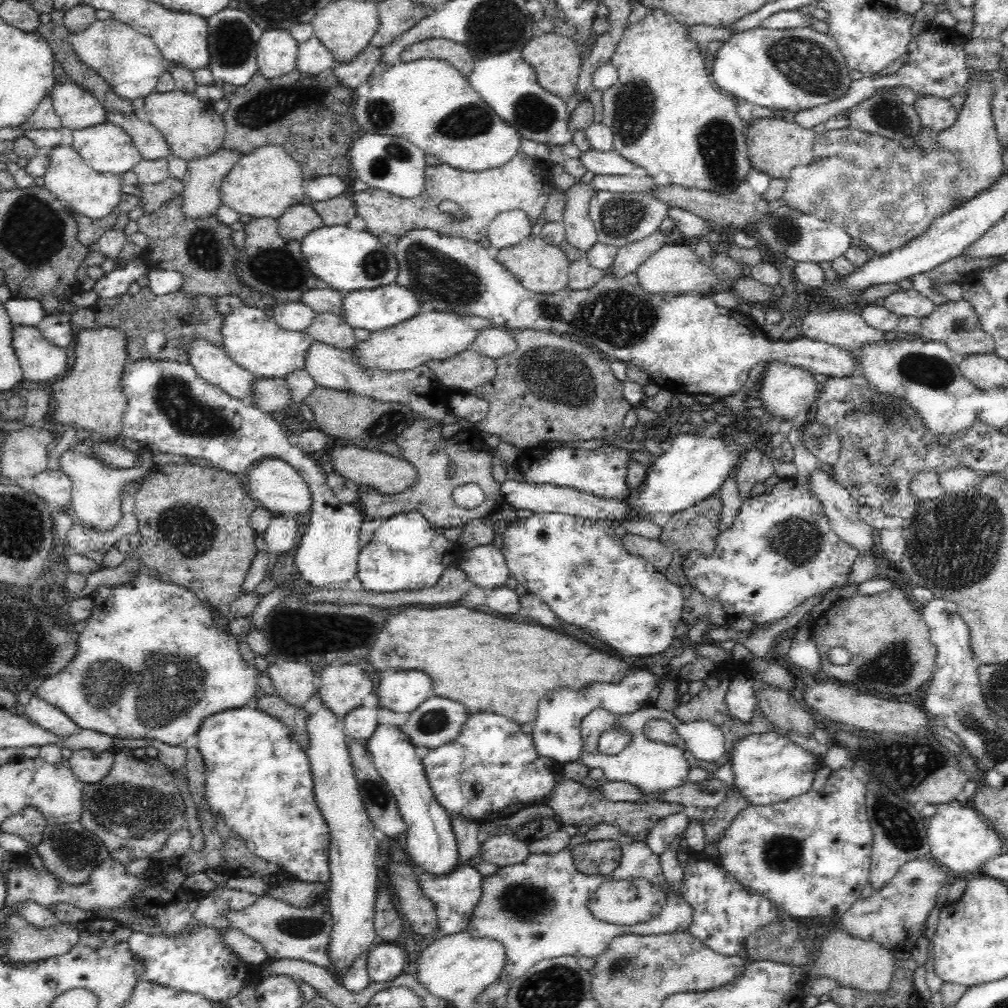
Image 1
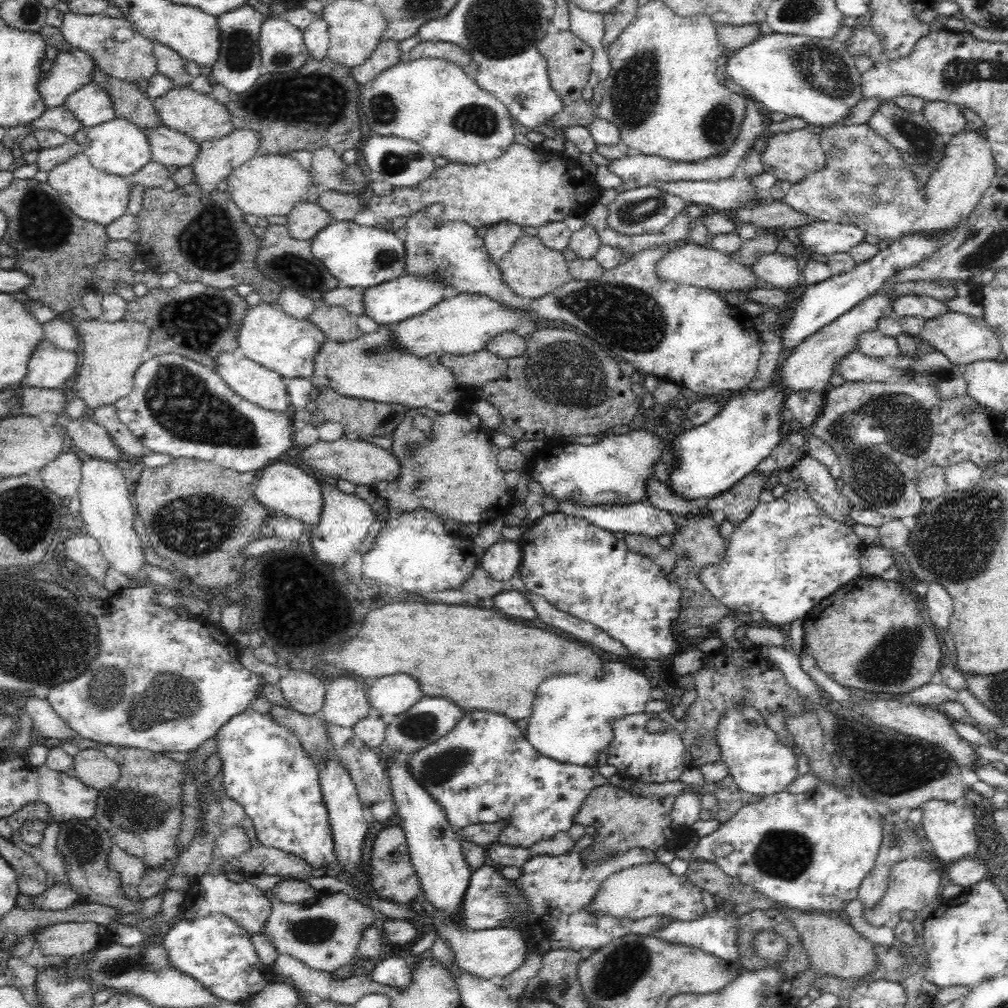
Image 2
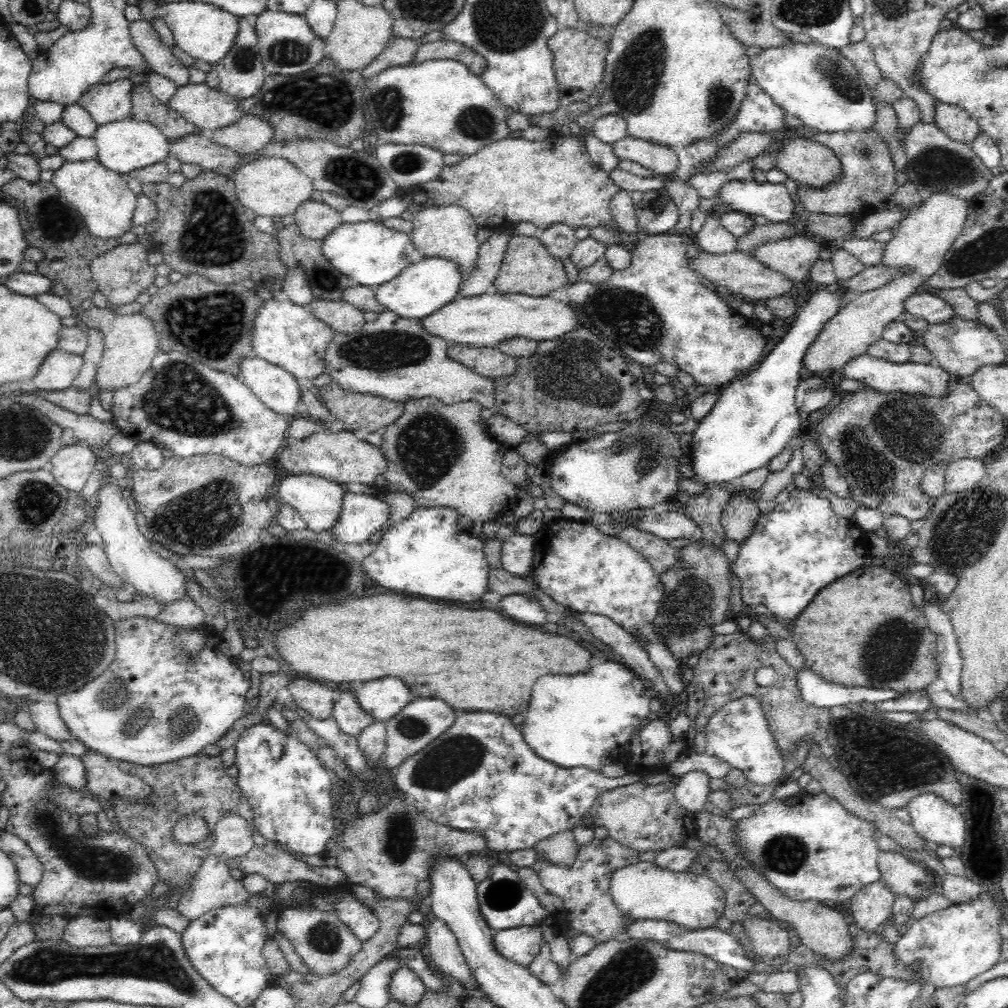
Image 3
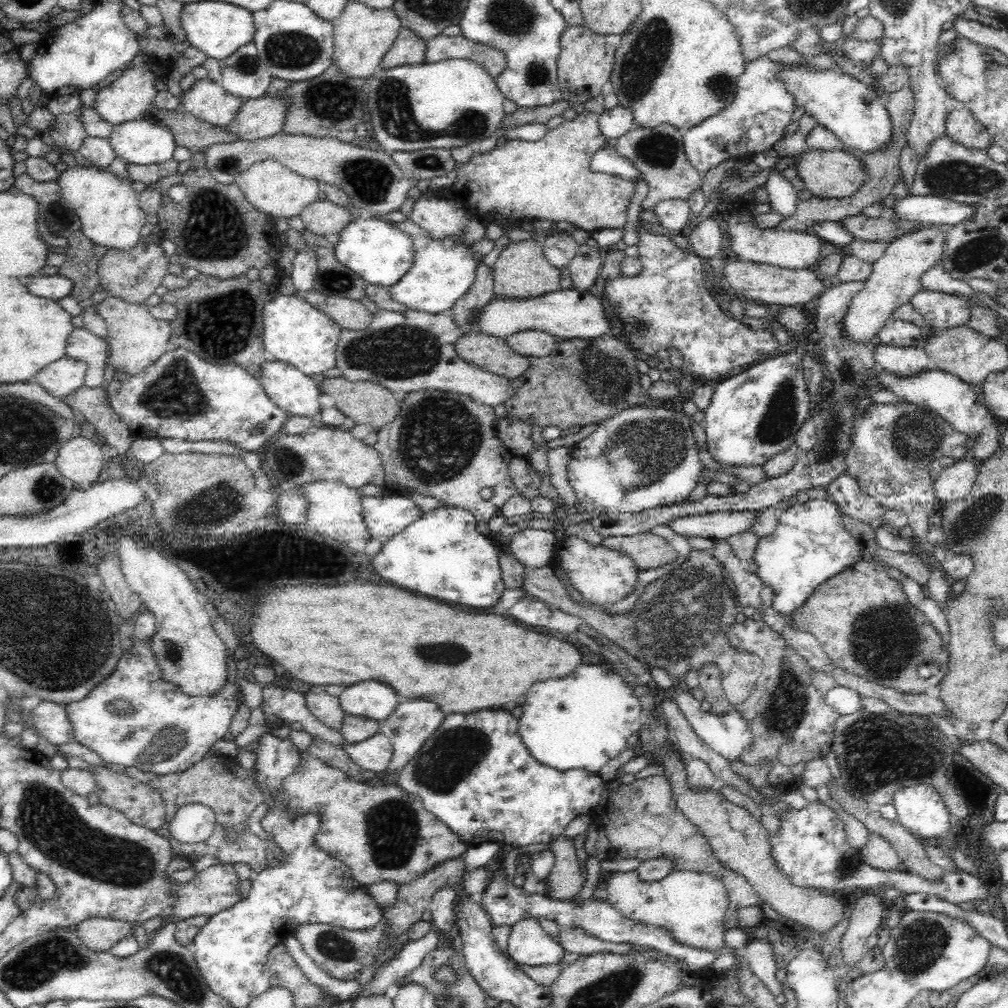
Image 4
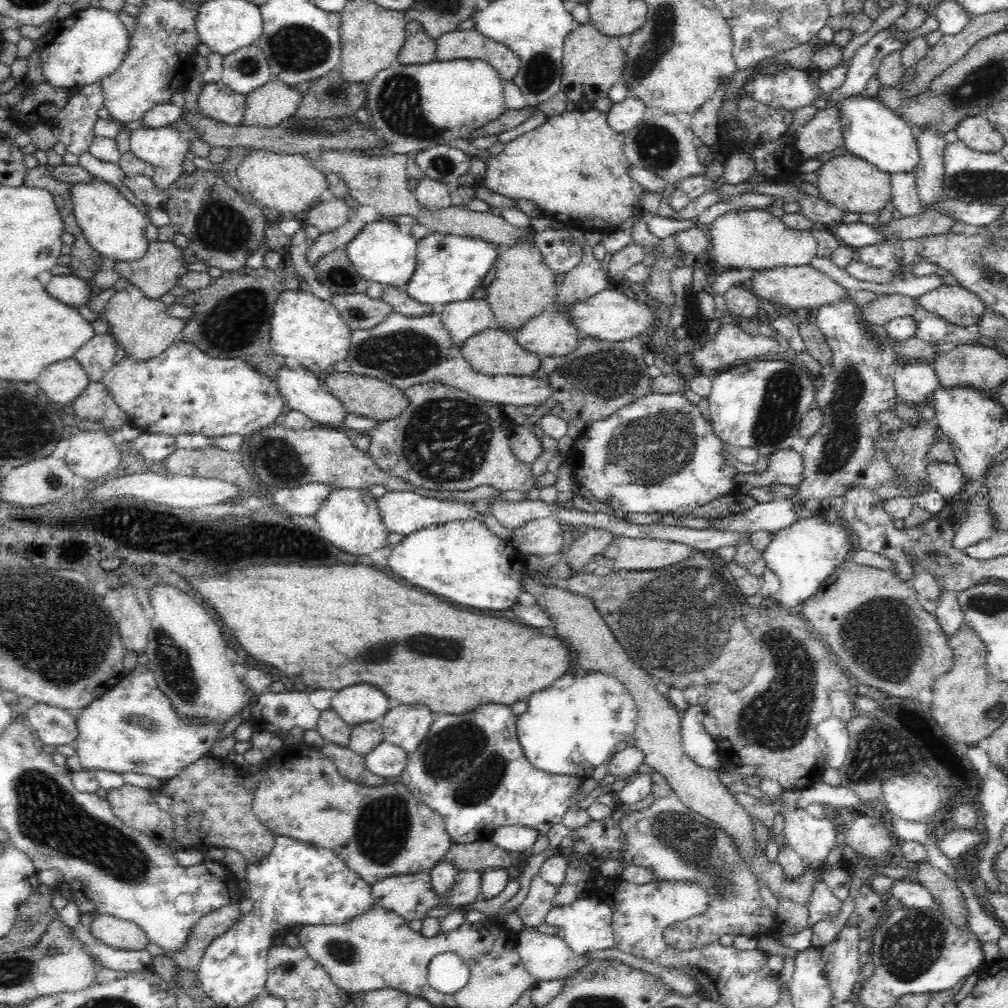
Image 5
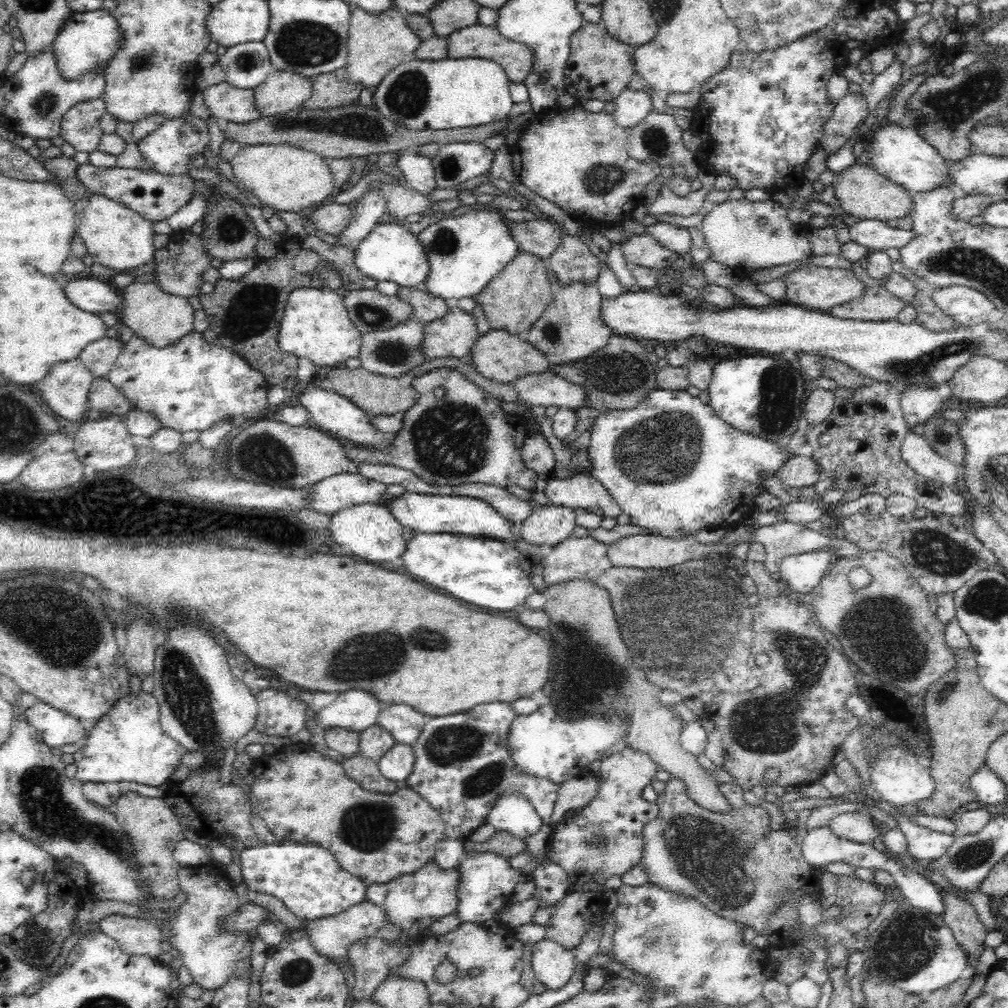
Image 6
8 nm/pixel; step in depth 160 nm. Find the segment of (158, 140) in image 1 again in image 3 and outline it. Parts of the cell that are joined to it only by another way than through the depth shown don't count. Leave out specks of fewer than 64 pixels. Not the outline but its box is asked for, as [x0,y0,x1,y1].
[168,131,241,177]

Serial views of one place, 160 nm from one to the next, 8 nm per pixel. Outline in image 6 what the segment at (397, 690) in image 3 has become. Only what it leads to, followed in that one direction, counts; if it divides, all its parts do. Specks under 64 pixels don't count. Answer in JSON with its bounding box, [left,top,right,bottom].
[316,689,384,734]

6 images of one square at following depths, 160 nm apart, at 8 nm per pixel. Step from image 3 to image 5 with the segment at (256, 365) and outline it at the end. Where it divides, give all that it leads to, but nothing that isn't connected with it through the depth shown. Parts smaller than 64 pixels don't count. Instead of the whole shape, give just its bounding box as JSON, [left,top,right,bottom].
[276,365,347,429]

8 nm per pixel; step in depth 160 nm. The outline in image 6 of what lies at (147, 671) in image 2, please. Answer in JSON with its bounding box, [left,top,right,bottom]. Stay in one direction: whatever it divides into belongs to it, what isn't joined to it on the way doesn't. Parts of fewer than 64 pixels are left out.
[74,688,190,787]

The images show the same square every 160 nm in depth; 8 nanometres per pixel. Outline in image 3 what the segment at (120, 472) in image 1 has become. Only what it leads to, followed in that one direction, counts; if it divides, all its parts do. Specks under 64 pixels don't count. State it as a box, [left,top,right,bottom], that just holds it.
[93,480,186,606]

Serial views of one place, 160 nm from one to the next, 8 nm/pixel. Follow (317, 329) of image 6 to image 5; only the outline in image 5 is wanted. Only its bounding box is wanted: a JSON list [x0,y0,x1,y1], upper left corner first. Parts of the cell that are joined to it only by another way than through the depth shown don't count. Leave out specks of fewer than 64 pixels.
[271,290,351,373]

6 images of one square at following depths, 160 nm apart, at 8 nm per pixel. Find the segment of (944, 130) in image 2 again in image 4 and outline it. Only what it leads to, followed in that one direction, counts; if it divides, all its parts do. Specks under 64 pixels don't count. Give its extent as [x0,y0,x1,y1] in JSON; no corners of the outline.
[944,106,992,148]

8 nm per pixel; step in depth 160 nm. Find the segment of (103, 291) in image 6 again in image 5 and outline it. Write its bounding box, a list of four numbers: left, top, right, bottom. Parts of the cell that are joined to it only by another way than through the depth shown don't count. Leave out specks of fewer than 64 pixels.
[46,275,97,307]

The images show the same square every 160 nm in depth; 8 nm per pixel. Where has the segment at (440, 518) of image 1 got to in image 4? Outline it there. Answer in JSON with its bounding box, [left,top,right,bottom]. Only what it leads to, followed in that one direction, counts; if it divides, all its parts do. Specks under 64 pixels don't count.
[373,390,517,522]

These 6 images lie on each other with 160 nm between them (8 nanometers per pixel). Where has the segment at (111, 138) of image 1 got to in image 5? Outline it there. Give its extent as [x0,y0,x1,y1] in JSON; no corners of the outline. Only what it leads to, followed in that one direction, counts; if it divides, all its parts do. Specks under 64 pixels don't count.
[129,116,198,191]

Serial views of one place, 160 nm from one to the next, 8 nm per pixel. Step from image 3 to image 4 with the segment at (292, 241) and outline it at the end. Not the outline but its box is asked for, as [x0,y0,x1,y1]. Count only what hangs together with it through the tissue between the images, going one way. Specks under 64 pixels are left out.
[300,230,367,301]

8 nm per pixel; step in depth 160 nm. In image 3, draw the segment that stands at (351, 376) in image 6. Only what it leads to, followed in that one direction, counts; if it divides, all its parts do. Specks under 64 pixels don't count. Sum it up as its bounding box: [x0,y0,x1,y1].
[316,380,405,433]

